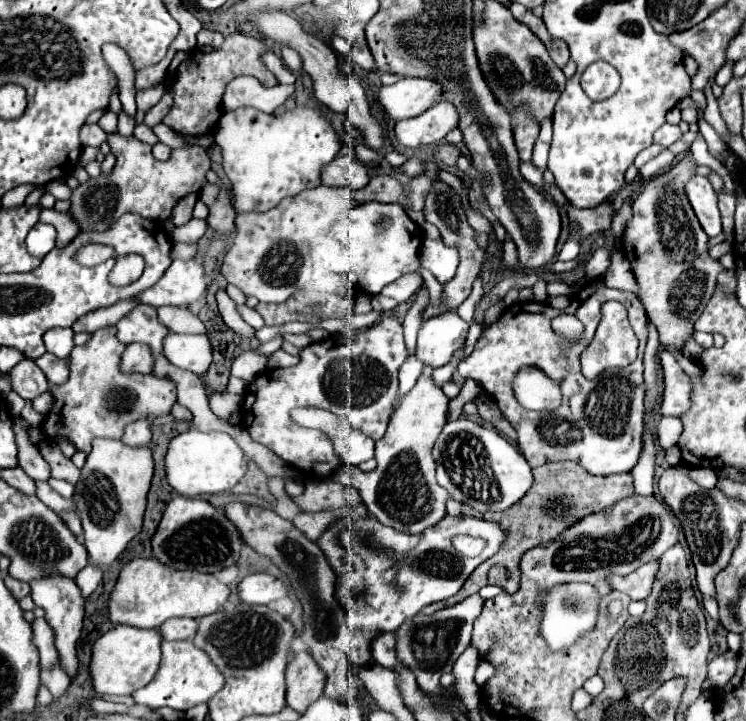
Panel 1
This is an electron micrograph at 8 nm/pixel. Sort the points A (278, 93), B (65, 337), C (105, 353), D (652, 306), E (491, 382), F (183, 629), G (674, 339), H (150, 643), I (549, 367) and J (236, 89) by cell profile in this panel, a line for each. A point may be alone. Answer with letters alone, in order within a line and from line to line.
A J
B
C
D G
E I
F
H

